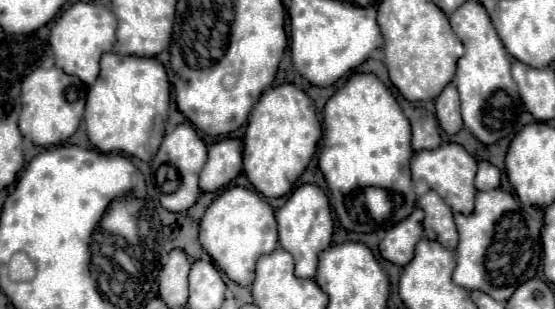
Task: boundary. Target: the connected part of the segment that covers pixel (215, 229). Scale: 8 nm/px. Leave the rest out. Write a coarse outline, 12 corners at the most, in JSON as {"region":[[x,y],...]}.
{"region":[[224,189],[200,243],[238,285],[278,245],[274,209],[254,189]]}

